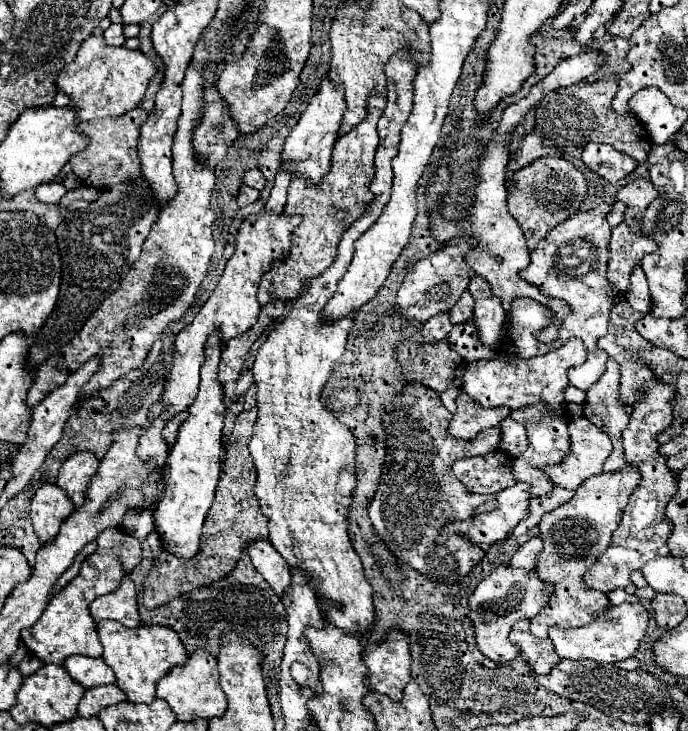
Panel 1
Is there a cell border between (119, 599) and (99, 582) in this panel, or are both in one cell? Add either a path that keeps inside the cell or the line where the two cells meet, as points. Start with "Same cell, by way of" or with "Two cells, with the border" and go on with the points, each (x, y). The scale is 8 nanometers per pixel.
Two cells, with the border (97, 625), (90, 614), (90, 604), (96, 598), (117, 590), (122, 580), (129, 575)

